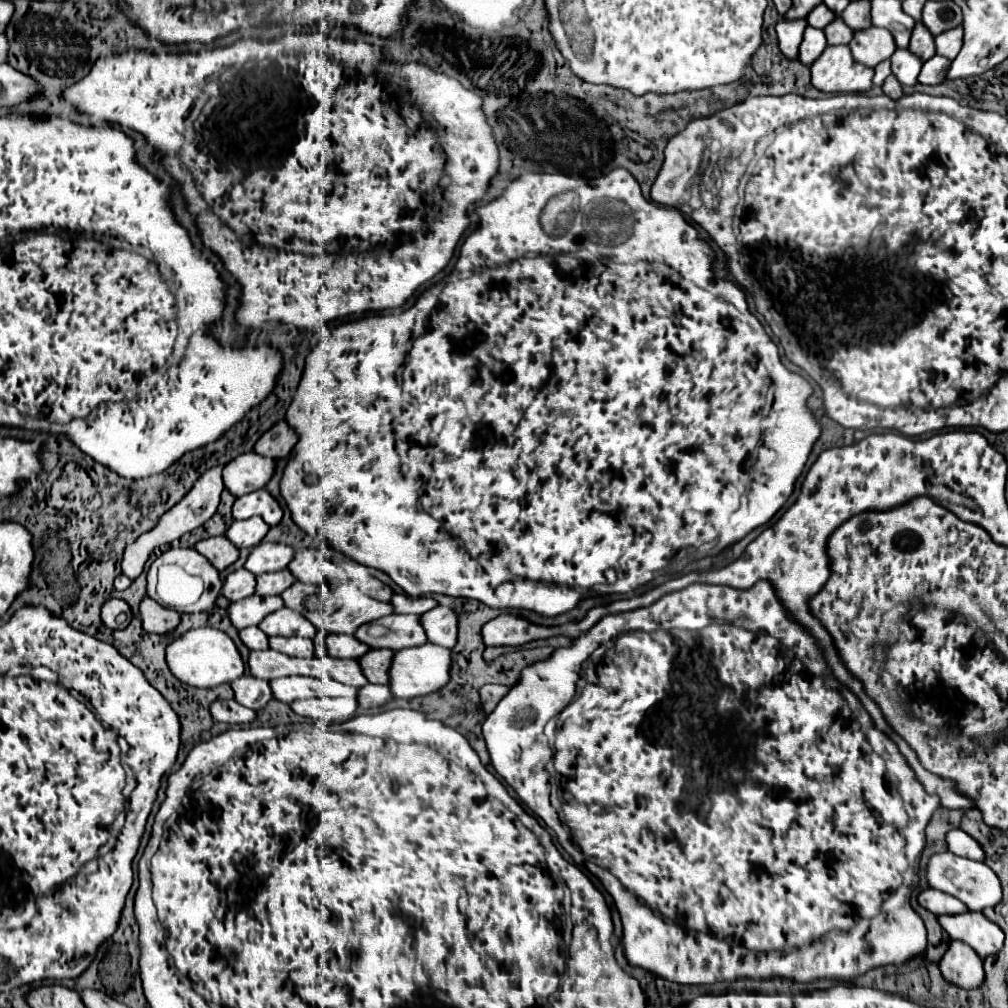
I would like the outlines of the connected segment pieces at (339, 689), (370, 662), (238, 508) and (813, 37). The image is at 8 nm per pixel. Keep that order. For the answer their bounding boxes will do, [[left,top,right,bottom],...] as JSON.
[[269,677,357,703],[359,649,393,685],[231,489,283,527],[799,27,827,65]]

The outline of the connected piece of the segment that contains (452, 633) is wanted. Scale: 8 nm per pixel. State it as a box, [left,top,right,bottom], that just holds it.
[419,607,457,649]

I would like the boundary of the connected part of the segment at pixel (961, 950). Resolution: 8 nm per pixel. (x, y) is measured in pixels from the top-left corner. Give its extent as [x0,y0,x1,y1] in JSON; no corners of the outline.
[939,941,985,989]

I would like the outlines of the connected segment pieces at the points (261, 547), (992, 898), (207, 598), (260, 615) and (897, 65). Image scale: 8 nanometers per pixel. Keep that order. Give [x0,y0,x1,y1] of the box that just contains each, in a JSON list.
[[245,543,295,575],[925,853,1001,911],[147,549,223,613],[227,597,283,629],[891,49,923,87]]

